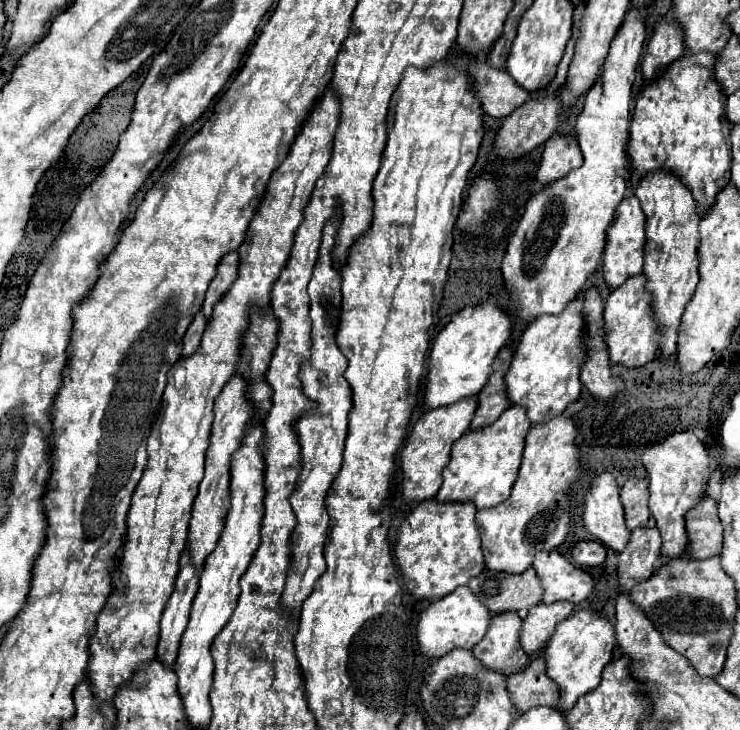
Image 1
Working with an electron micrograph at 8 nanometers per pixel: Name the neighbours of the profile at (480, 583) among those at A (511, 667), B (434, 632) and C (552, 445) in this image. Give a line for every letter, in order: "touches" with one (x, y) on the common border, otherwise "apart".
A: touches (510, 612)
B: touches (479, 600)
C: touches (507, 572)

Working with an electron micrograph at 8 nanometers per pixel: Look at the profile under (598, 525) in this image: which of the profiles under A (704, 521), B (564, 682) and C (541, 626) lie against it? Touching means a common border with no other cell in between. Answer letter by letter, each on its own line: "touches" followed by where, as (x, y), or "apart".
A: apart
B: apart
C: apart

